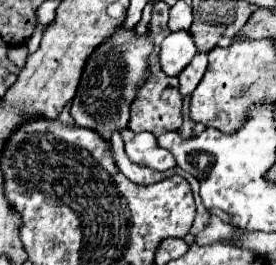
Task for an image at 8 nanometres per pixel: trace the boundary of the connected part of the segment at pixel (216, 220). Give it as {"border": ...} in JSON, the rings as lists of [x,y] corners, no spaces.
{"border":[[[210,215],[210,219],[208,219],[208,225],[204,227],[204,231],[200,231],[198,235],[196,235],[196,245],[210,245],[210,243],[214,243],[214,241],[218,241],[218,239],[226,239],[230,233],[232,233],[234,229],[228,225],[228,223],[224,223],[218,215]]]}

